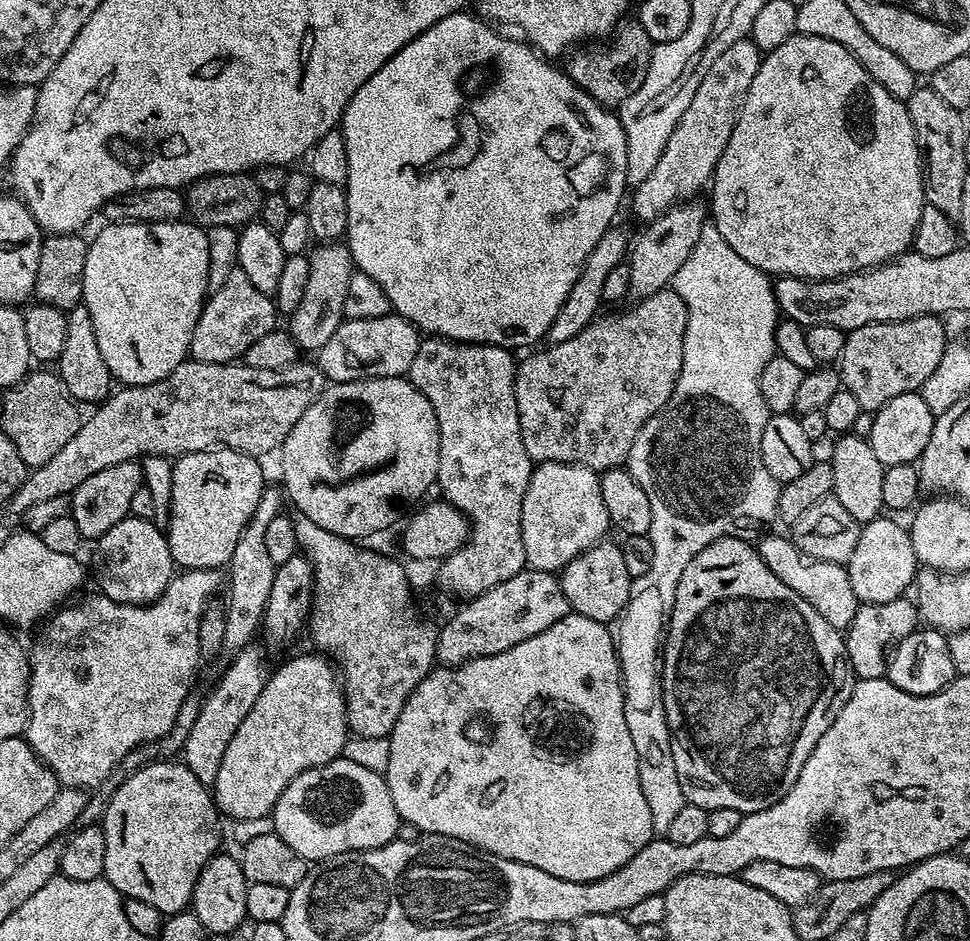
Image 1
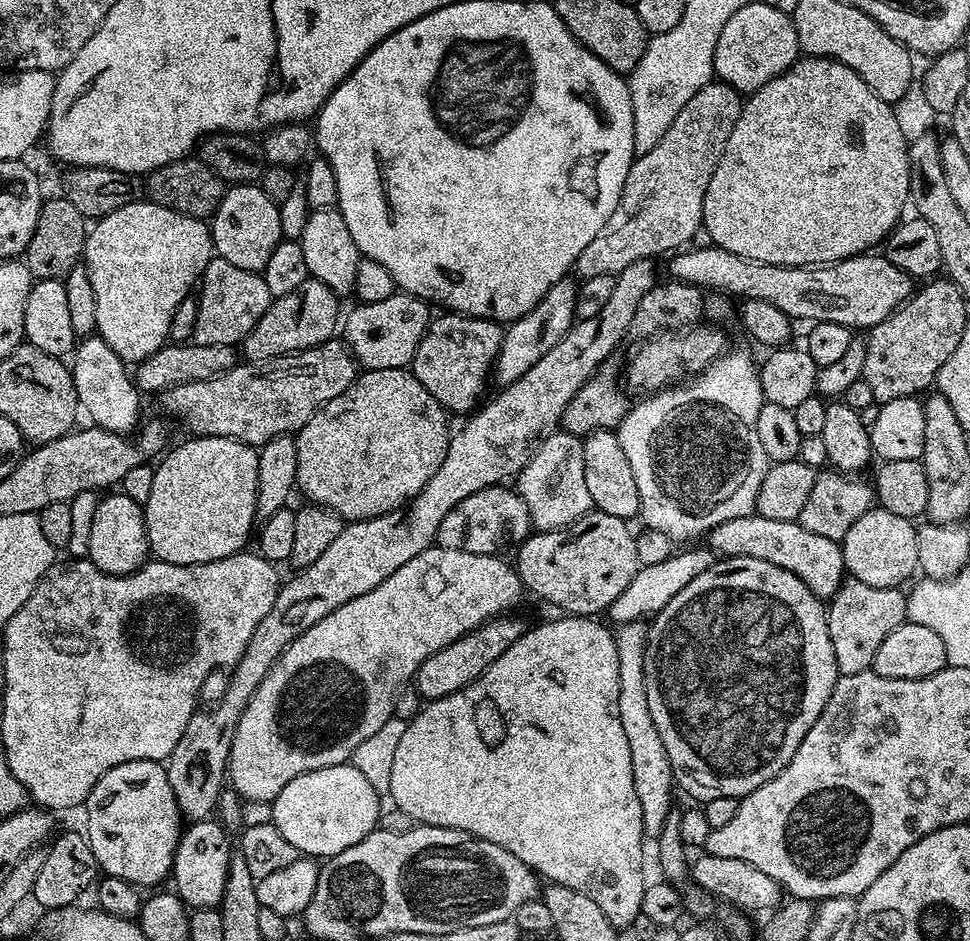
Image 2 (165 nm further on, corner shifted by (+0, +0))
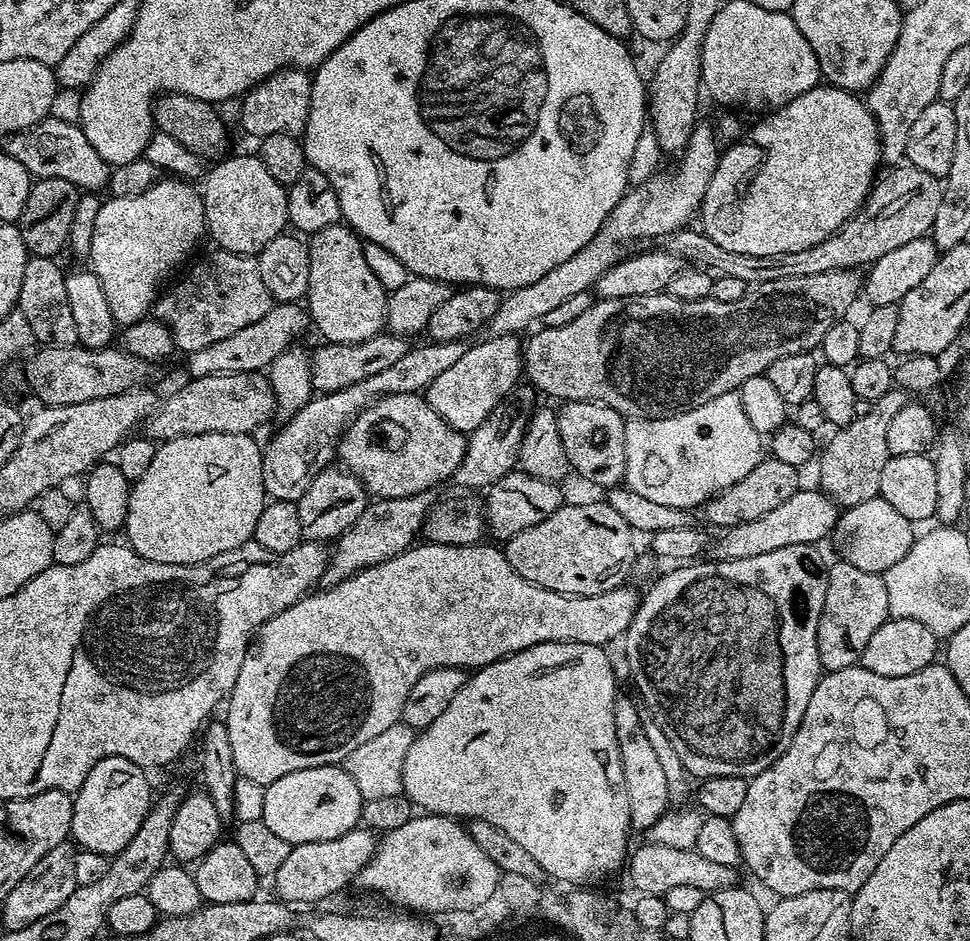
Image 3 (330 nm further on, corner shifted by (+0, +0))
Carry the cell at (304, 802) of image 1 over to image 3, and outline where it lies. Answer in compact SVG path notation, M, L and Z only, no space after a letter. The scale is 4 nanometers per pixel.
M334 764L294 770L294 774L286 774L286 778L278 778L278 782L267 785L264 793L266 806L262 806L262 814L266 826L291 845L342 838L342 834L360 824L365 801L358 786L354 786L354 778L350 778L343 766Z

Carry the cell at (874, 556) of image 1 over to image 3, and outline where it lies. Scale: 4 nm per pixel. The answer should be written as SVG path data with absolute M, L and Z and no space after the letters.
M880 495L870 498L870 502L858 502L858 506L845 508L837 515L836 527L830 537L836 543L836 556L850 562L850 566L858 566L858 570L883 573L894 566L894 562L902 562L910 550L914 539L913 521L902 518L890 502Z

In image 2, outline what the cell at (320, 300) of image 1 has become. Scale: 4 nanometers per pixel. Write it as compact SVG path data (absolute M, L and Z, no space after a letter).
M309 279L294 290L294 294L282 294L273 299L272 305L258 318L258 326L242 342L242 356L248 362L274 360L277 356L290 356L293 352L304 352L333 339L338 332L341 319L337 293L322 282Z

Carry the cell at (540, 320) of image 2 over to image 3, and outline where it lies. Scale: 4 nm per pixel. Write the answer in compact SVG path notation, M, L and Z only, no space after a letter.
M519 335L481 339L480 344L472 344L426 389L428 405L452 428L471 434L499 404L505 403L521 383L524 370L524 350Z

